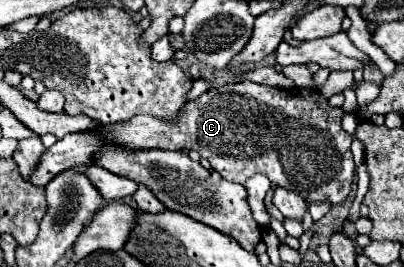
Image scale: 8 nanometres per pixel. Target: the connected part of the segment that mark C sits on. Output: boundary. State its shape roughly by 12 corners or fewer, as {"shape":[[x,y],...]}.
{"shape":[[225,84],[175,122],[75,132],[31,184],[105,144],[197,150],[225,180],[265,174],[309,204],[351,192],[343,108],[315,88]]}

